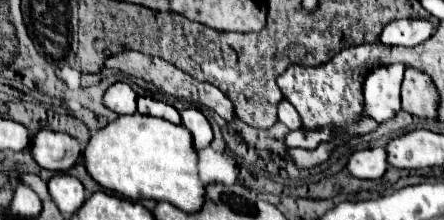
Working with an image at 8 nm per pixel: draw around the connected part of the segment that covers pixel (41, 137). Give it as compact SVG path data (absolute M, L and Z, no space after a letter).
M38 129L30 135L32 159L50 171L68 171L80 159L80 143L68 133Z

